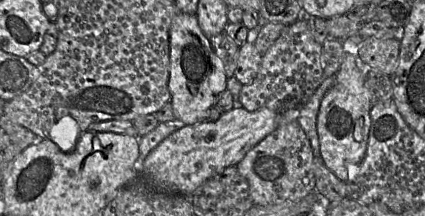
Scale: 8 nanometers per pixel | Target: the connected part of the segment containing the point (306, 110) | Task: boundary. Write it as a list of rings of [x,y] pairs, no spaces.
[[[333,77],[324,78],[313,95],[299,108],[298,117],[296,119],[308,137],[315,157],[321,157],[316,125],[317,115],[321,101],[333,83]]]

